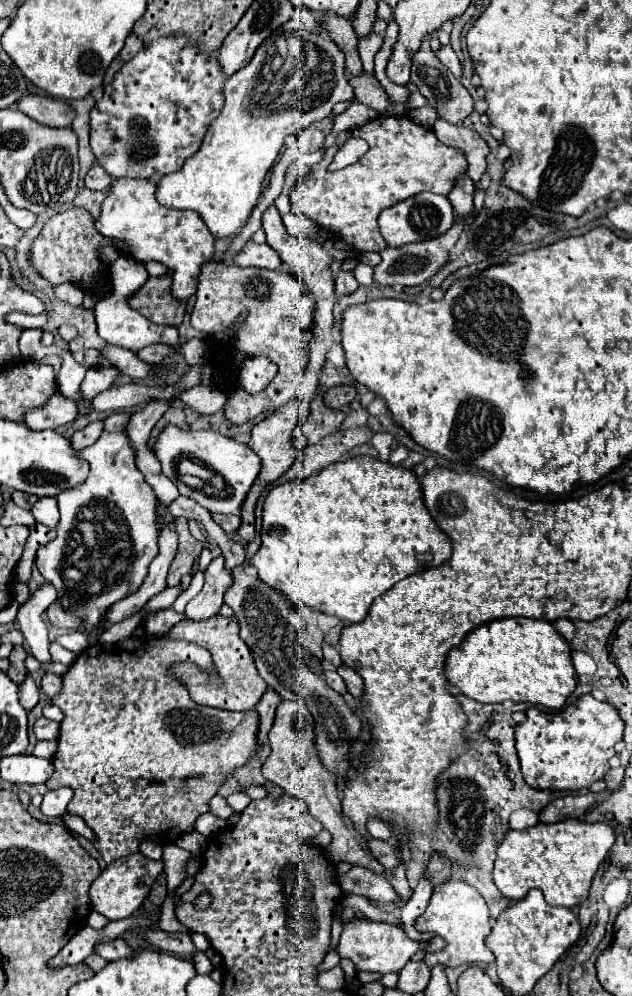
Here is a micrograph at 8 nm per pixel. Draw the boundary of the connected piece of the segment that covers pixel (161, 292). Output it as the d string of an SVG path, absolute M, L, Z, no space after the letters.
M150 277L134 295L128 297L128 305L140 311L146 319L150 319L156 325L170 325L178 327L184 319L184 303L178 303L170 295L172 277Z

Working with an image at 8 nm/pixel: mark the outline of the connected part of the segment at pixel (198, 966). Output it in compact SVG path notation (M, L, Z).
M198 952L194 957L192 957L194 962L195 969L199 974L210 974L210 972L214 969L212 963L206 956L204 952Z

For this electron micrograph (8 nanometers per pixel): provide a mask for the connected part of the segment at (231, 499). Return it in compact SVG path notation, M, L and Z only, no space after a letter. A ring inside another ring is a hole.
M166 425L160 435L156 437L156 443L154 443L154 455L158 457L160 465L162 465L162 473L172 481L176 483L180 495L188 495L192 499L196 499L202 507L208 507L210 511L214 513L240 513L240 507L248 495L248 489L252 487L258 471L260 471L260 459L258 455L244 443L238 443L236 439L228 437L228 435L222 435L222 433L216 433L216 431L190 431L190 429L180 429L176 425ZM182 453L188 453L190 457L194 459L200 459L204 465L208 465L212 471L216 471L218 475L224 477L226 485L230 487L230 495L224 497L224 499L218 499L218 497L208 497L206 493L198 491L198 489L190 489L186 487L180 479L178 479L178 473L176 473L176 459L182 455Z

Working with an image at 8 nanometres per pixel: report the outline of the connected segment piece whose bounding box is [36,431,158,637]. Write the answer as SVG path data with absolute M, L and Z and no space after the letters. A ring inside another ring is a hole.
M104 431L94 445L80 451L80 455L90 463L90 475L82 485L62 491L56 497L60 507L56 537L38 549L36 565L44 581L52 583L58 589L58 599L62 599L64 607L78 611L78 615L84 619L84 629L96 637L98 633L94 633L94 629L98 625L98 619L102 619L102 615L106 613L106 607L110 607L110 603L116 603L124 595L134 593L148 575L148 565L158 555L156 497L142 471L136 467L136 451L130 445L132 443L126 433Z

